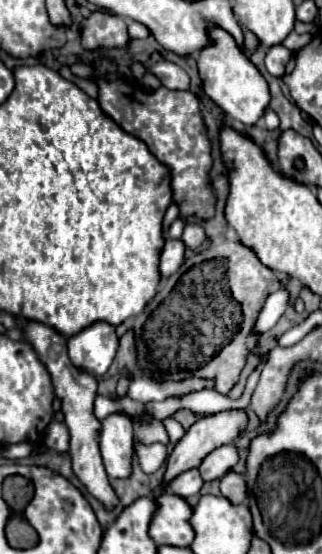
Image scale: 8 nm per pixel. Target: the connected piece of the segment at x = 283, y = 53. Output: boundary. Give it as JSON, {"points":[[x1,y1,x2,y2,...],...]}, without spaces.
{"points":[[282,44,272,46,268,50,268,54,266,54,266,68,268,68,268,72,272,76,282,76,290,58,292,58,292,52,288,48,284,48]]}

